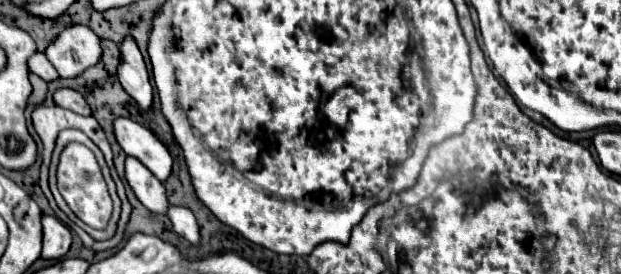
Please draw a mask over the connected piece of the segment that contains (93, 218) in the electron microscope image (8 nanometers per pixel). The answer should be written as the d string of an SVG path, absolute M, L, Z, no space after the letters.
M68 143L62 151L60 165L58 165L58 189L70 209L90 227L94 229L106 229L110 217L112 217L112 199L106 187L106 181L102 177L100 165L94 157L94 153L80 143Z

